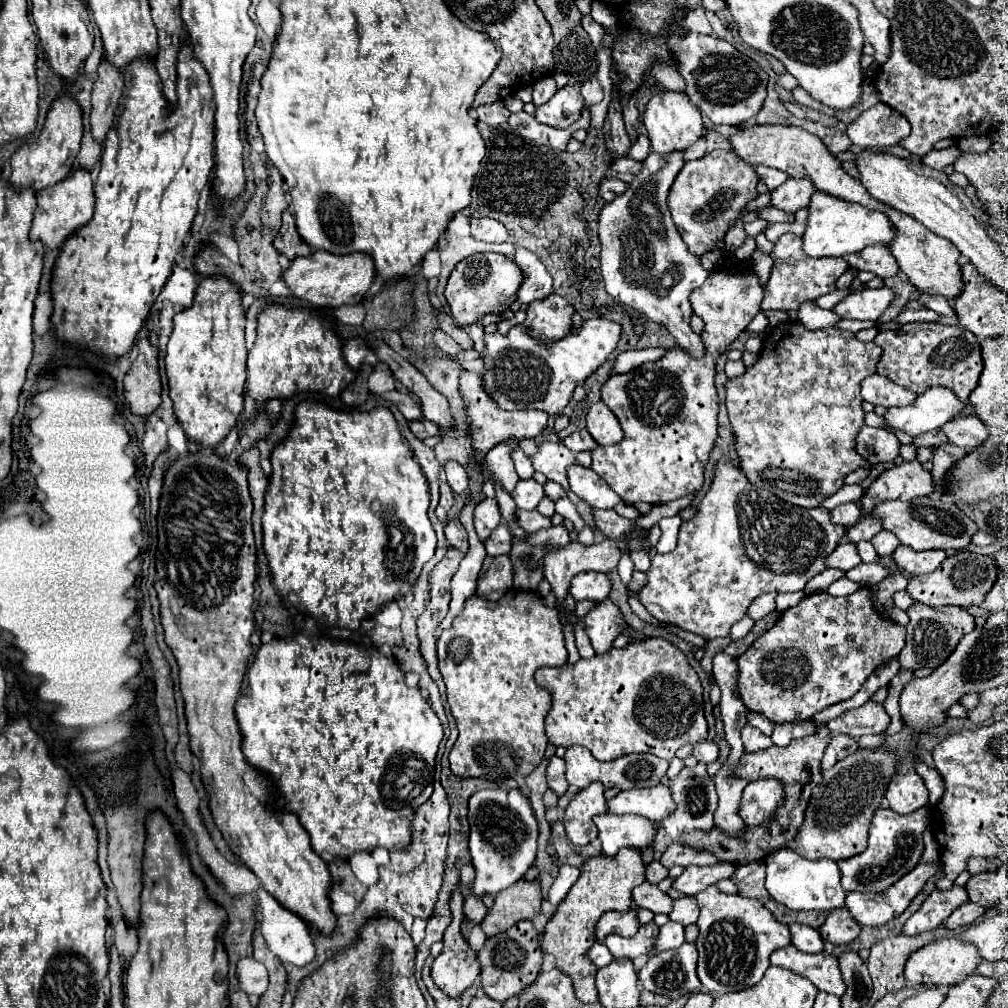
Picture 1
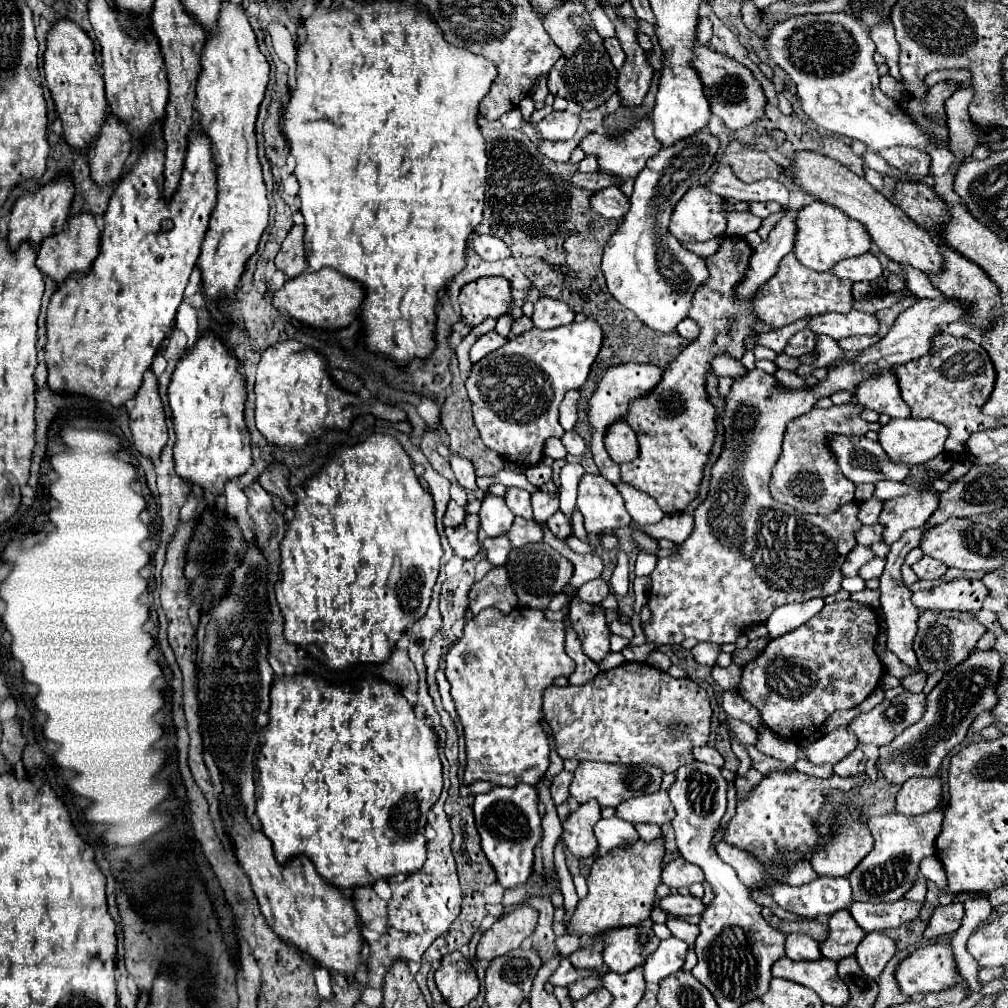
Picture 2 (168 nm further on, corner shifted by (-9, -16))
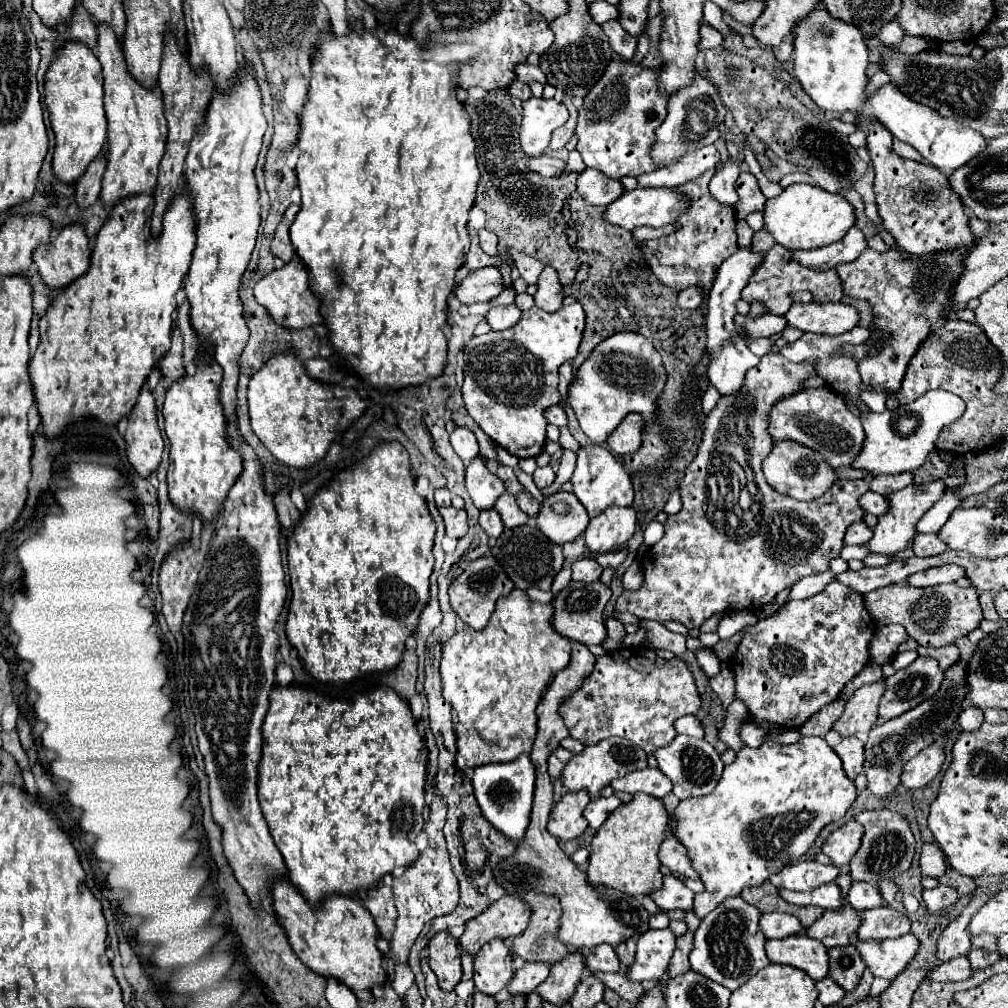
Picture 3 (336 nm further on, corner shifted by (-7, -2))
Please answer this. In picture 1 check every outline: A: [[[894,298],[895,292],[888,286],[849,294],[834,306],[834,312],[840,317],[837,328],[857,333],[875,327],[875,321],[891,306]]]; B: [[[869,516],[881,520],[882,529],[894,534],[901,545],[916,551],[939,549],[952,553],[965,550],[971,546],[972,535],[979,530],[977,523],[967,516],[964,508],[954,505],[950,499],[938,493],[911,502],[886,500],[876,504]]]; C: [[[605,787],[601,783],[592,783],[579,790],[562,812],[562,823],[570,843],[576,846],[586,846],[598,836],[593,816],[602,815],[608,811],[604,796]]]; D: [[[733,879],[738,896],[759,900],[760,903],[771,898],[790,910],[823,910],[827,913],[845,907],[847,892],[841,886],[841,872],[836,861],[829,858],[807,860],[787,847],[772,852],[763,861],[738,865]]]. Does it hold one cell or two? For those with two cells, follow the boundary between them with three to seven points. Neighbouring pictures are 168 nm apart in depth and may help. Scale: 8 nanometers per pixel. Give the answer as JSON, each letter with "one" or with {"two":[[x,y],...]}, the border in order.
{"A":{"two":[[840,319],[853,318],[874,321]]},"B":"one","C":"one","D":{"two":[[764,860],[764,886],[770,897]]}}

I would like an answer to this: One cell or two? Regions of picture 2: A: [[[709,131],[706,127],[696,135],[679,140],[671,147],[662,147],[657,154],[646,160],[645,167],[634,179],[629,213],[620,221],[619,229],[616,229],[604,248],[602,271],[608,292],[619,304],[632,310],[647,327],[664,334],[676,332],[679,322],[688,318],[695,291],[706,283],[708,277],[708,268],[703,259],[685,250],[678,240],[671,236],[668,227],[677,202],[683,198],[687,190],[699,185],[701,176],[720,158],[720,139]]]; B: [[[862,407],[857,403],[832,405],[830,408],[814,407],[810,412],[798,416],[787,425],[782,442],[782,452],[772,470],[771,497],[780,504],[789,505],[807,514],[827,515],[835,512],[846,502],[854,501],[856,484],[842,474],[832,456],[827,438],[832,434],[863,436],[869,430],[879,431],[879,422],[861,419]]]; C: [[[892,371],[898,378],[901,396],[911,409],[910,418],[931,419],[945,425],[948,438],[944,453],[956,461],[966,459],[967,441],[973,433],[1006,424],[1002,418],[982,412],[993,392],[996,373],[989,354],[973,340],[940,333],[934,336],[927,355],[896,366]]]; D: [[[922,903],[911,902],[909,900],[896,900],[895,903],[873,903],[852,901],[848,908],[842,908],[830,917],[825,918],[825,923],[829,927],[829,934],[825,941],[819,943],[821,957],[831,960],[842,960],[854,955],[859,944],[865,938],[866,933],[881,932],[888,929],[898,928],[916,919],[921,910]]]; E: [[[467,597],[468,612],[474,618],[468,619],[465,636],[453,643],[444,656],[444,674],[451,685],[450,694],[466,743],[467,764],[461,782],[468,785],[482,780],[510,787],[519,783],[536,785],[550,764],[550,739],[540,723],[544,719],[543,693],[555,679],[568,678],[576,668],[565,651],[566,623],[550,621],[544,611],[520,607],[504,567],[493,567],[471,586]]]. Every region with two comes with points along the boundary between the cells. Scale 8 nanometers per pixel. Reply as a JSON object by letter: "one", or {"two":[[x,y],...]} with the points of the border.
{"A":"one","B":"one","C":"one","D":{"two":[[848,908],[849,914],[866,932]]},"E":{"two":[[519,607],[503,613],[490,606],[483,608],[474,616]]}}

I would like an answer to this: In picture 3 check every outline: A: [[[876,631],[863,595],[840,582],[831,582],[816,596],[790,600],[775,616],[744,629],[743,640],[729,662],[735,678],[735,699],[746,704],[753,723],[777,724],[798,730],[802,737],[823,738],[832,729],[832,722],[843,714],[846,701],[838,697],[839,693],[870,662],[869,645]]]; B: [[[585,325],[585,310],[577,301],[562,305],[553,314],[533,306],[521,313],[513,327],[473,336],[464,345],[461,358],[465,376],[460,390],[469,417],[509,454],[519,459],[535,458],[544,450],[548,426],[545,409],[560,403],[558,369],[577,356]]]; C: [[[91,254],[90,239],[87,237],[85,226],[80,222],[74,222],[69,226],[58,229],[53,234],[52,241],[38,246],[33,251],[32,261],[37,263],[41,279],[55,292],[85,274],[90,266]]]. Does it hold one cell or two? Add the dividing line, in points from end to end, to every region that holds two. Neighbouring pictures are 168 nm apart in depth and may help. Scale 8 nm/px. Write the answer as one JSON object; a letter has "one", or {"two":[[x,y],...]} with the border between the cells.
{"A":{"two":[[838,697],[813,713],[797,729]]},"B":"one","C":"one"}

